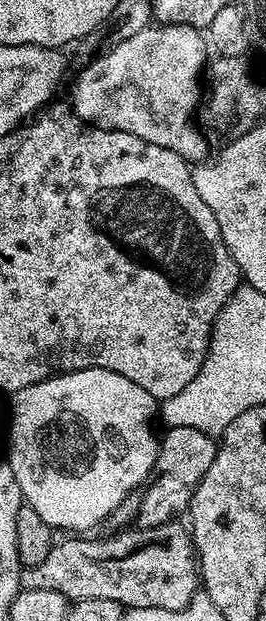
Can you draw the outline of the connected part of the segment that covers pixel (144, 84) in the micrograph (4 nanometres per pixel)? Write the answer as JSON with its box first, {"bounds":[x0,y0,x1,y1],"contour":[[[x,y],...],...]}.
{"bounds":[71,23,209,163],"contour":[[[178,23],[150,25],[107,52],[86,64],[73,87],[71,106],[77,116],[95,127],[131,133],[171,149],[188,163],[204,162],[209,147],[191,119],[203,97],[203,74],[209,59],[204,34]]]}

